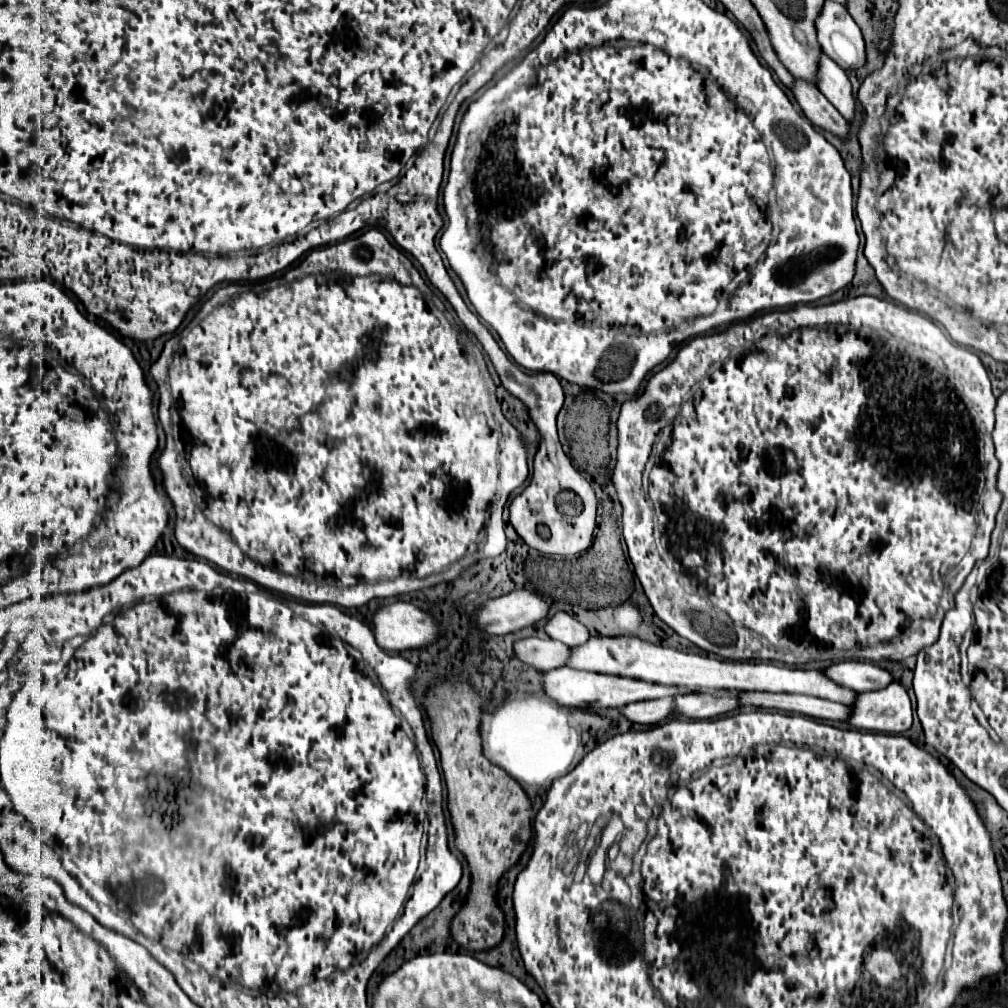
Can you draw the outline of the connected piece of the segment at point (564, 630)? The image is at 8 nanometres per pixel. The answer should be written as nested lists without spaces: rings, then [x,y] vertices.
[[[556,612],[544,626],[546,634],[554,640],[564,642],[566,646],[580,646],[590,638],[590,632],[586,626],[582,626],[578,620],[568,616],[566,612]]]

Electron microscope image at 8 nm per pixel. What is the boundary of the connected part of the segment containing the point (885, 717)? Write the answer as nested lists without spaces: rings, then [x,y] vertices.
[[[898,682],[882,690],[858,694],[846,722],[858,730],[900,734],[912,726],[912,706],[908,692]]]

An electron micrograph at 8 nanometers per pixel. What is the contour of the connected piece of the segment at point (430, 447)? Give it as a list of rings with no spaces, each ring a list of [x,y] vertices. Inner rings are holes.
[[[370,228],[356,238],[348,238],[310,252],[306,266],[298,264],[296,268],[292,268],[290,278],[292,280],[280,282],[276,286],[272,286],[272,280],[230,284],[226,288],[220,288],[224,290],[224,301],[220,303],[215,301],[218,296],[216,290],[214,296],[208,300],[212,306],[204,306],[200,322],[187,326],[180,333],[180,342],[177,336],[170,338],[164,344],[160,358],[150,368],[150,374],[158,384],[160,392],[158,418],[166,426],[166,430],[172,430],[172,438],[168,438],[168,446],[164,450],[164,456],[158,458],[158,464],[164,472],[166,492],[174,502],[176,512],[174,534],[178,544],[190,554],[204,558],[230,574],[248,578],[268,590],[276,590],[280,594],[304,602],[316,604],[328,602],[344,608],[364,606],[372,598],[390,598],[414,590],[424,590],[440,582],[452,582],[463,570],[470,568],[478,560],[502,554],[507,545],[502,526],[502,510],[512,490],[523,484],[528,477],[528,446],[524,444],[522,434],[502,413],[500,402],[496,397],[496,386],[488,374],[482,348],[469,334],[462,345],[463,332],[457,329],[458,324],[444,306],[444,302],[434,294],[434,290],[412,266],[412,262],[404,256],[404,252],[398,250],[376,228]],[[498,477],[500,495],[495,504],[496,510],[492,512],[492,520],[502,527],[500,530],[488,531],[490,506],[496,496]]]

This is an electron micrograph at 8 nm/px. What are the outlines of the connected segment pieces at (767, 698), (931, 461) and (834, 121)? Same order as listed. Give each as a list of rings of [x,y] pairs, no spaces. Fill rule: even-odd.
[[[740,692],[740,702],[744,706],[756,706],[756,708],[774,708],[774,710],[786,710],[804,714],[818,720],[844,720],[844,714],[848,714],[848,706],[838,702],[828,702],[812,696],[802,694],[770,694],[770,692]]]
[[[870,295],[826,306],[796,306],[784,312],[778,310],[754,318],[752,322],[730,326],[720,334],[698,336],[682,346],[676,358],[648,380],[642,396],[622,404],[616,422],[618,454],[612,470],[612,484],[622,506],[622,536],[626,540],[634,572],[642,582],[656,616],[698,648],[732,660],[760,658],[780,660],[786,664],[804,664],[812,660],[840,662],[854,658],[878,664],[884,660],[898,662],[918,654],[926,646],[932,646],[938,638],[944,614],[954,606],[954,594],[962,587],[976,560],[988,556],[996,512],[1002,502],[1002,496],[996,490],[1000,464],[995,457],[992,440],[997,397],[993,394],[994,388],[990,388],[990,374],[980,354],[984,353],[952,340],[948,330],[926,314],[910,310],[894,299],[888,301]],[[974,496],[978,510],[976,514]],[[654,542],[666,544],[670,552],[668,566],[660,558]],[[956,566],[957,574],[948,574]]]
[[[794,78],[792,84],[792,94],[800,108],[804,110],[806,118],[824,130],[830,130],[836,136],[846,138],[848,134],[848,120],[824,98],[824,94],[808,80],[804,78]]]

